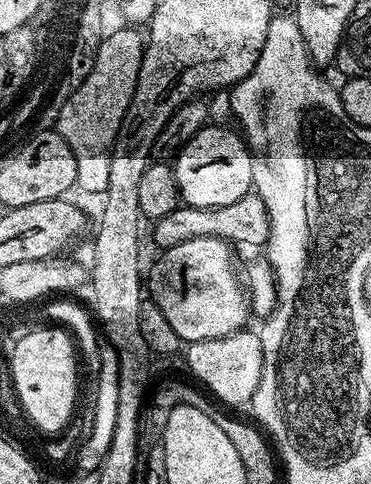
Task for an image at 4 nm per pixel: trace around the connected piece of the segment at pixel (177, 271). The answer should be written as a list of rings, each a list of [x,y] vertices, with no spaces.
[[[199,236],[190,238],[190,242],[182,242],[173,248],[165,248],[159,253],[152,273],[147,273],[146,288],[150,291],[151,300],[156,303],[158,310],[174,326],[174,334],[178,334],[181,341],[209,340],[222,338],[232,332],[239,332],[250,320],[250,301],[248,293],[242,287],[242,280],[236,277],[236,264],[232,261],[233,245],[227,240],[214,236]]]

